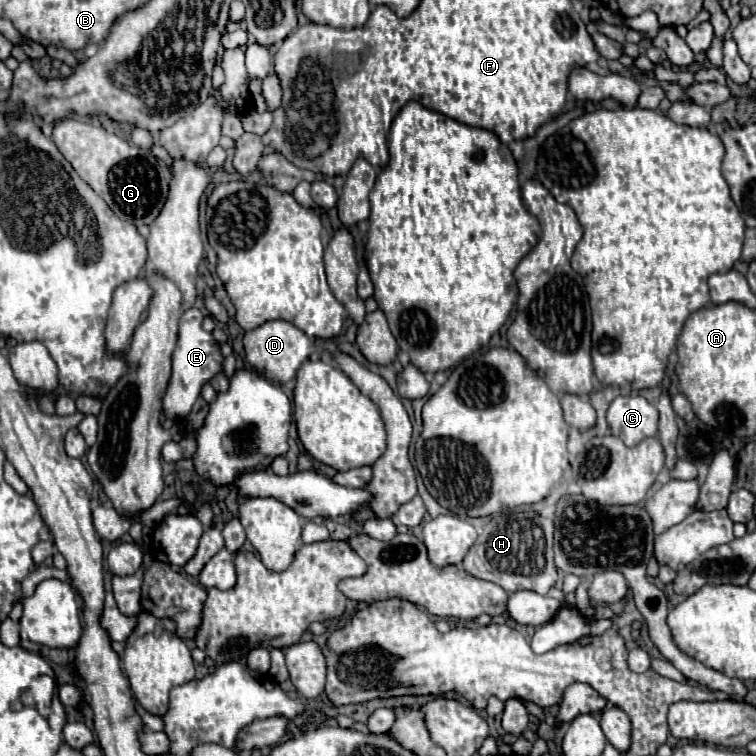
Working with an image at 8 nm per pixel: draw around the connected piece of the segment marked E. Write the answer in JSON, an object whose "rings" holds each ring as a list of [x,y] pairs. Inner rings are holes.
{"rings":[[[198,308],[186,310],[180,318],[178,344],[172,354],[172,378],[170,378],[168,390],[164,394],[164,404],[162,404],[162,410],[164,410],[166,418],[170,418],[170,420],[184,420],[190,414],[192,404],[200,396],[202,386],[206,382],[210,382],[218,372],[222,372],[224,356],[220,352],[220,346],[212,338],[212,334],[202,328],[202,318],[204,318],[204,314]]]}

